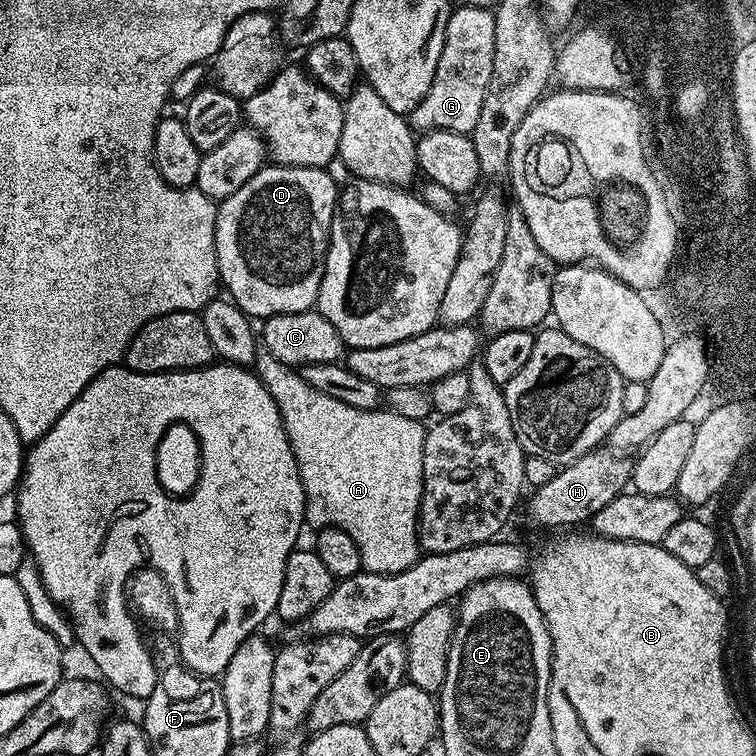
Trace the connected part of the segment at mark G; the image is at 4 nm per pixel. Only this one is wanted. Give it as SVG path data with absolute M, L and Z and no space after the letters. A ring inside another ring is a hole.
M478 6L453 7L452 17L446 22L446 38L442 58L438 58L438 70L434 70L434 82L426 90L426 98L410 113L410 124L417 133L462 132L471 134L478 126L478 114L482 114L482 98L486 98L486 86L490 86L490 74L494 70L494 26L496 13L492 8Z

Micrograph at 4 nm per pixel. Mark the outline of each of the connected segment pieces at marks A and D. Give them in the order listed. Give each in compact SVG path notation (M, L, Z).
M266 350L256 353L254 371L270 390L270 398L282 414L284 429L298 462L298 474L304 487L304 523L312 530L340 528L358 546L360 567L365 572L394 574L414 566L422 555L420 546L420 499L424 489L422 460L424 458L425 425L414 418L402 418L387 410L358 410L314 390L301 378L295 367L278 362Z
M265 166L260 169L246 186L234 190L230 198L219 201L216 210L216 257L218 258L218 270L220 271L220 283L226 289L232 303L239 306L248 317L267 318L278 314L294 314L295 312L307 312L313 307L318 298L320 283L324 277L324 263L328 253L328 238L332 234L332 215L336 212L336 198L338 184L332 181L331 171L322 168L286 168L283 166Z

